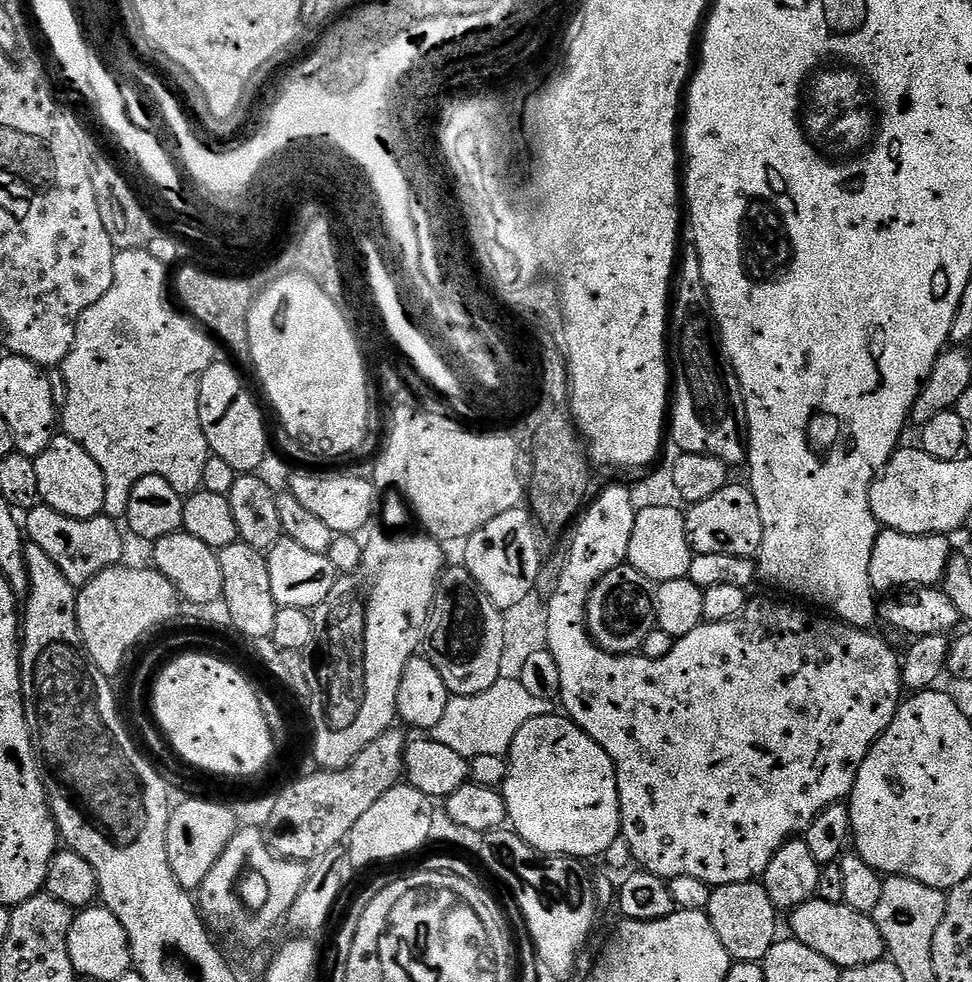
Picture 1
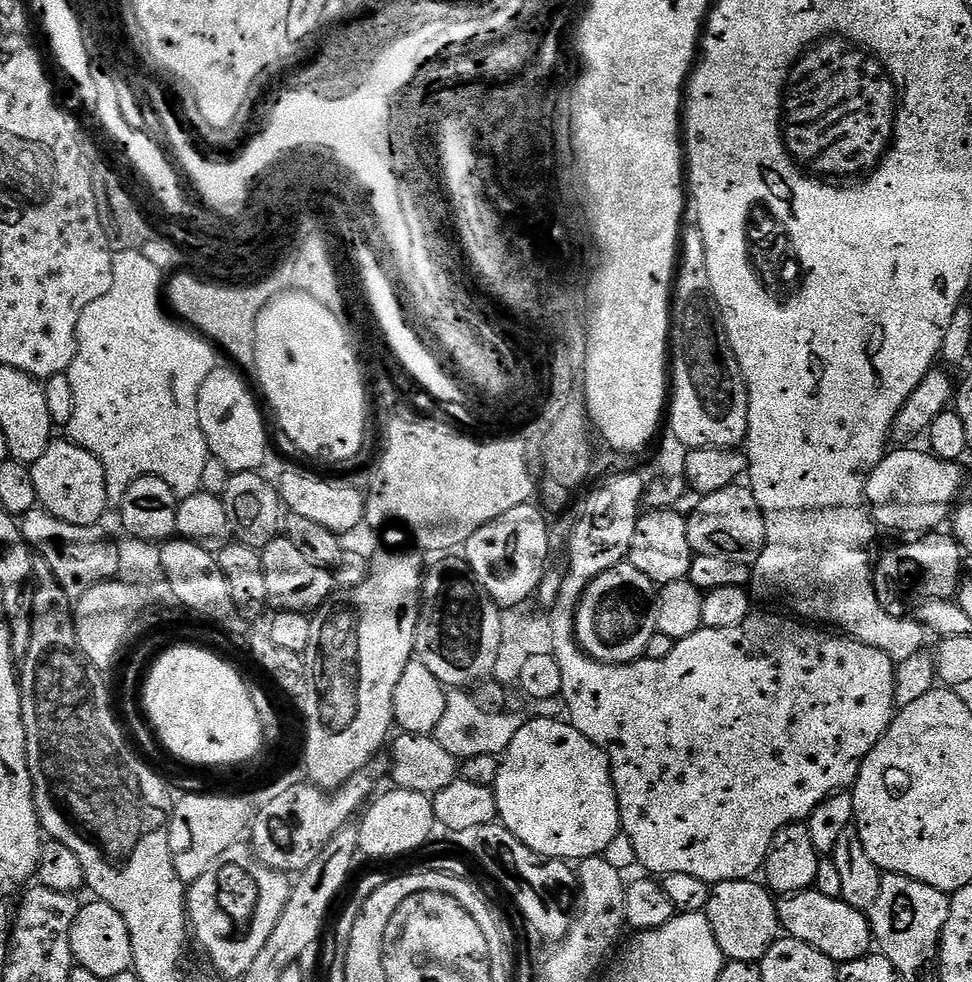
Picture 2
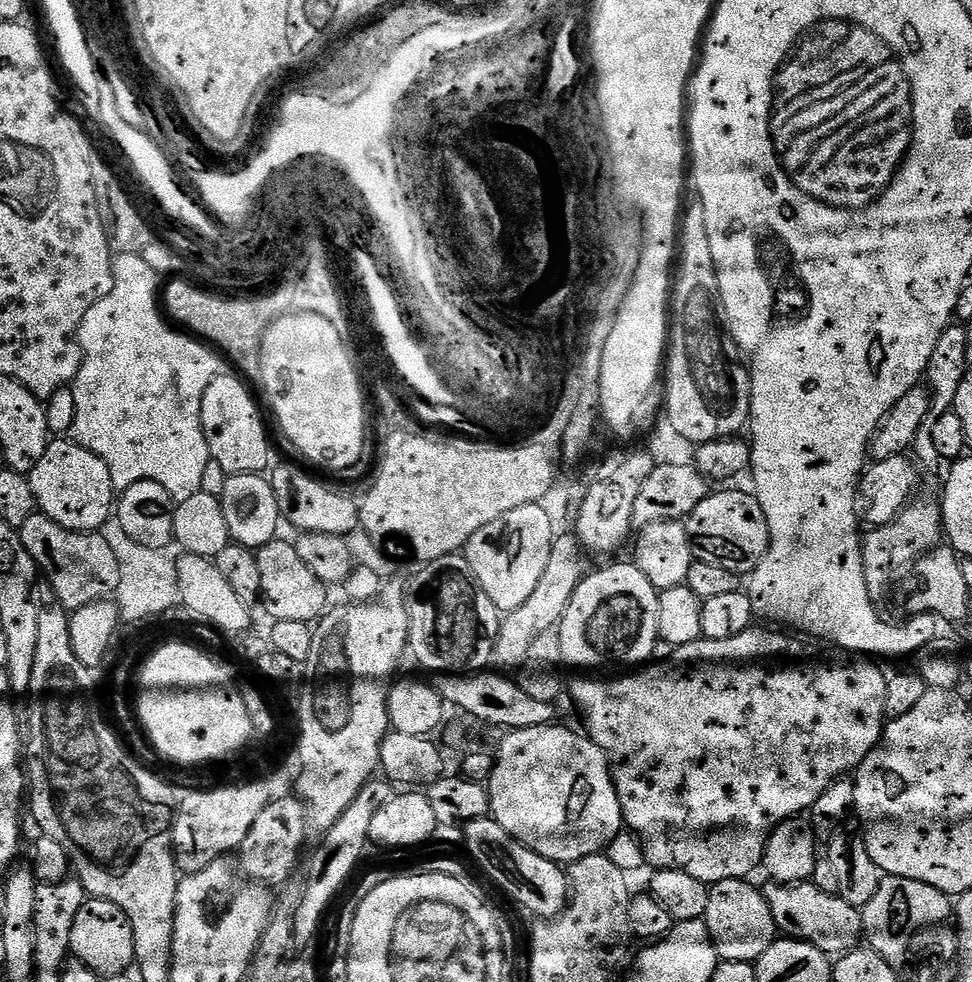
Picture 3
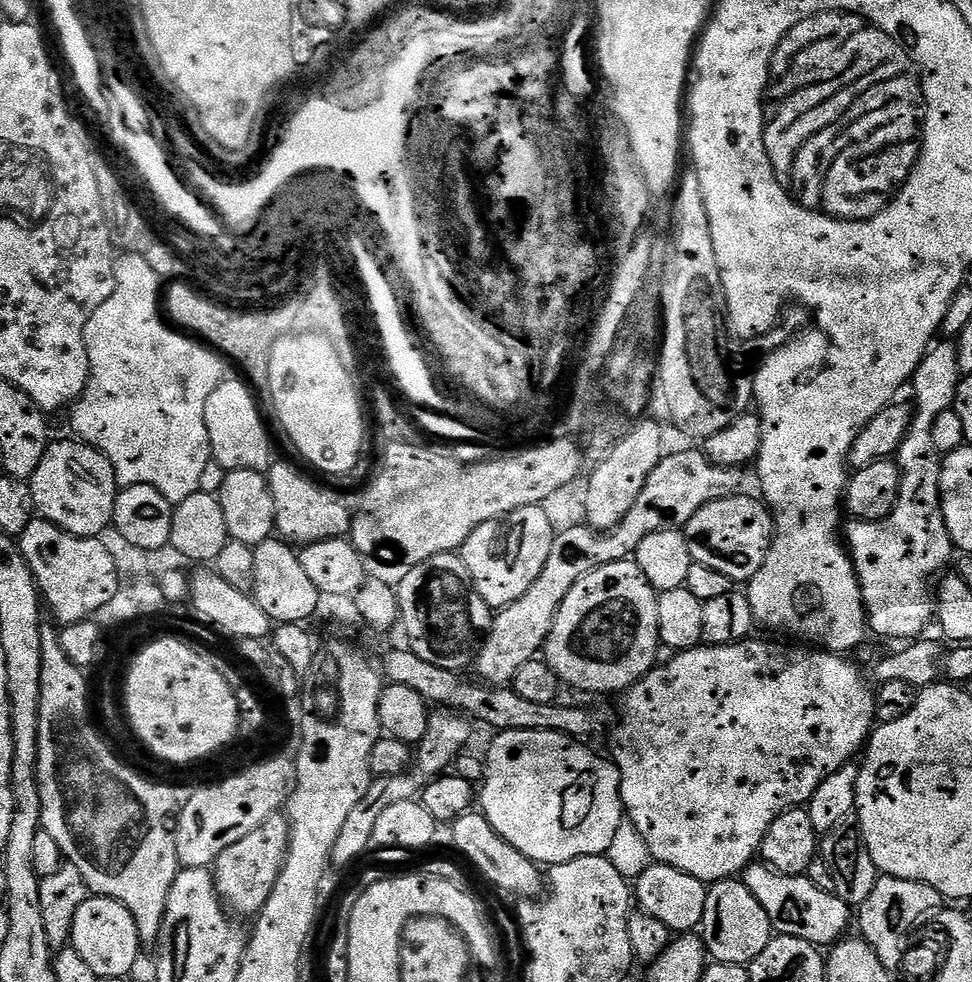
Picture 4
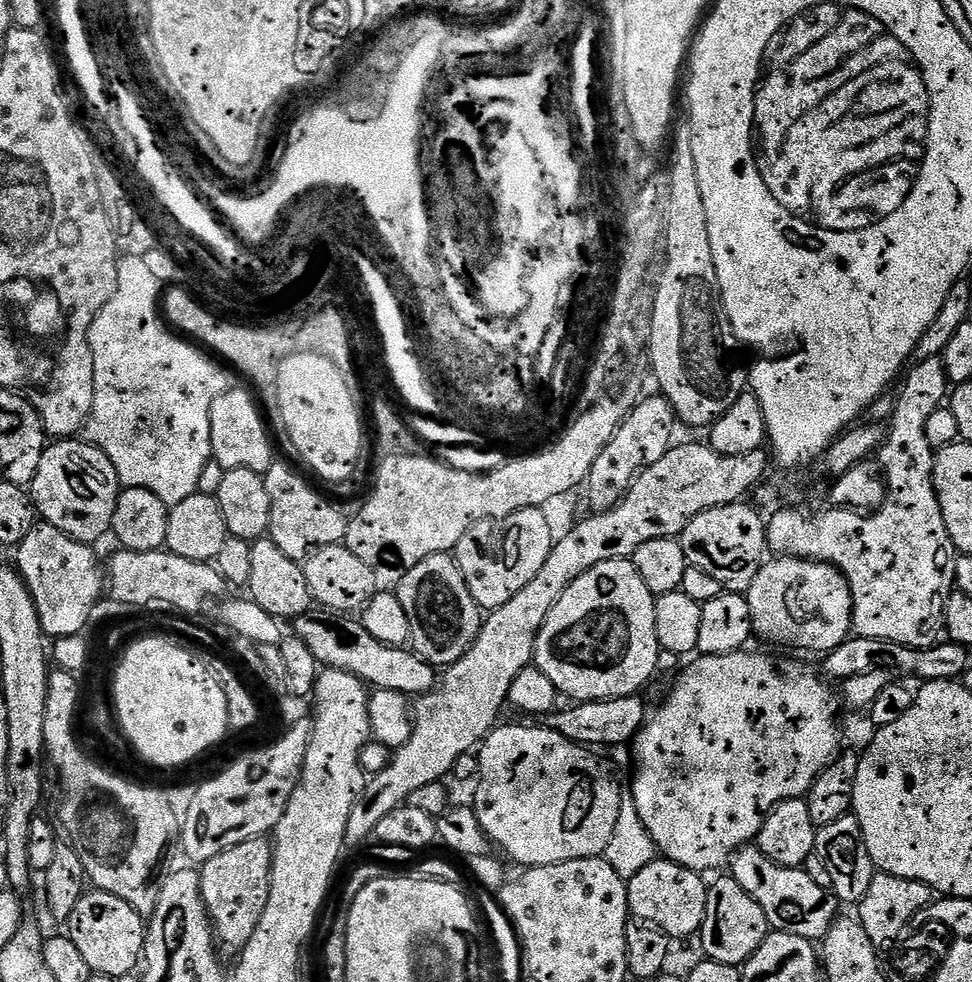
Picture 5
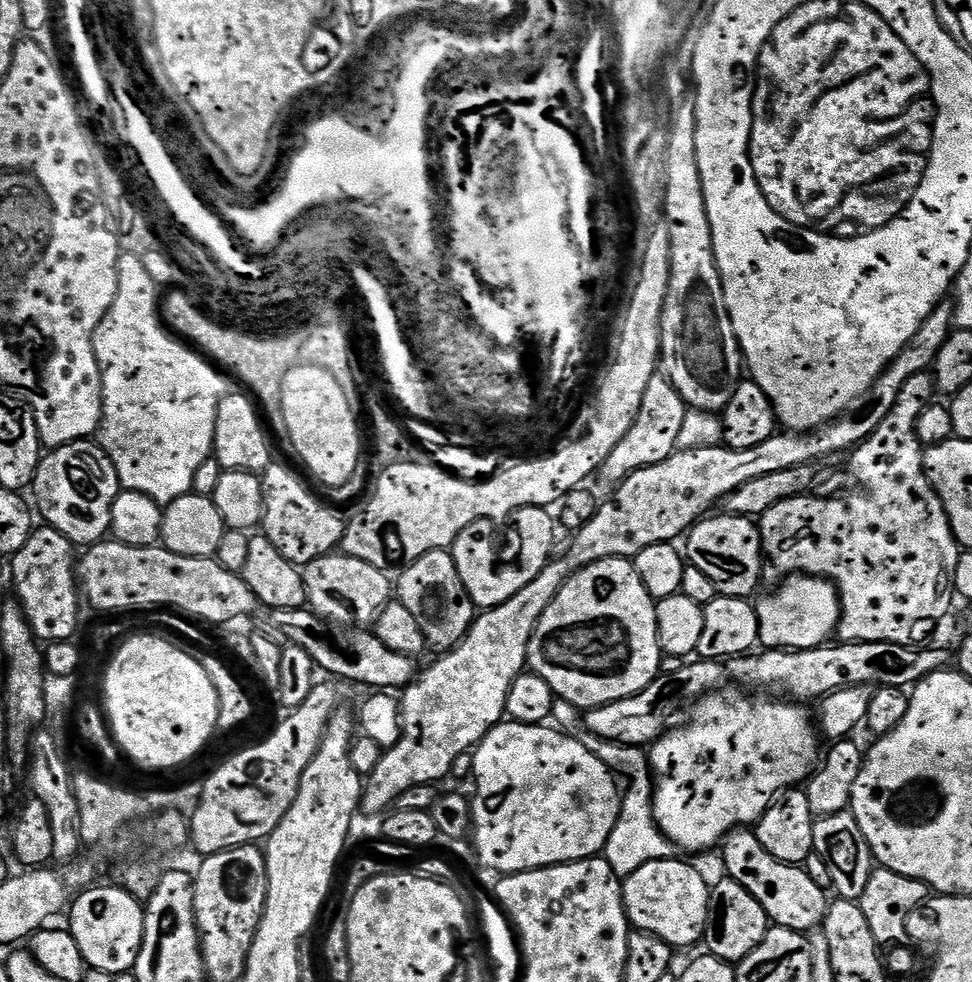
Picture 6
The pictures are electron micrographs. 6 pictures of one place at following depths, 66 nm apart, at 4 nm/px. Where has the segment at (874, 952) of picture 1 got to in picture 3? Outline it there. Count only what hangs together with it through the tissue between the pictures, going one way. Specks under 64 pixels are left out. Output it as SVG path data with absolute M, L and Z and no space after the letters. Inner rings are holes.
M775 882L769 883L763 889L766 902L770 906L770 914L774 914L774 922L777 929L785 937L793 940L804 940L808 944L813 944L818 950L822 950L830 958L839 958L845 952L852 952L861 943L864 935L864 918L861 909L850 906L840 895L823 893L813 882L802 884L789 884L787 886Z

